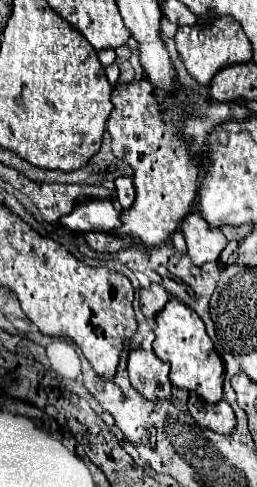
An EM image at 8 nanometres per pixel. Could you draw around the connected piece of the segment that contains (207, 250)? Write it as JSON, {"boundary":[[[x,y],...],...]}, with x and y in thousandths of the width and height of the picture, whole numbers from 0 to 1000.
{"boundary":[[[732,439],[708,452],[708,480],[732,501],[732,526],[763,546],[848,534],[856,517],[879,509],[887,493],[864,472],[817,468],[778,439]]]}

